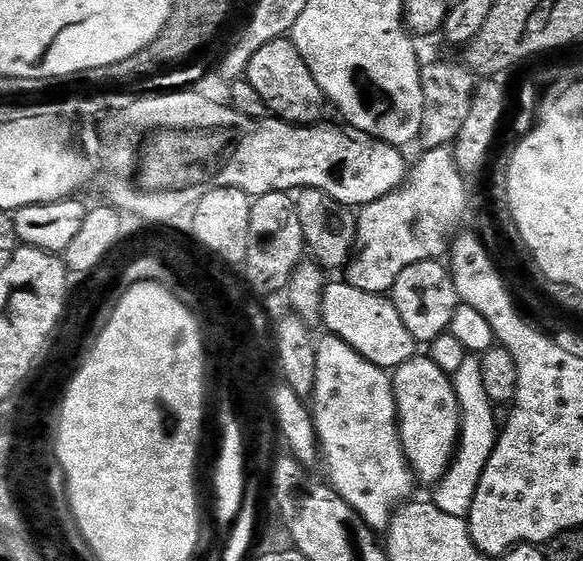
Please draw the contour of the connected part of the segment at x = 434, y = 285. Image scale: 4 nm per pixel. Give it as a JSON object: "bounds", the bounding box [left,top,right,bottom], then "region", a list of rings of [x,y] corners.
{"bounds":[391,260,459,343],"region":[[[440,260],[411,263],[411,267],[395,279],[391,290],[391,300],[395,311],[399,311],[399,319],[403,319],[403,327],[411,331],[418,343],[431,342],[449,332],[449,324],[459,304],[450,270],[441,264]]]}

